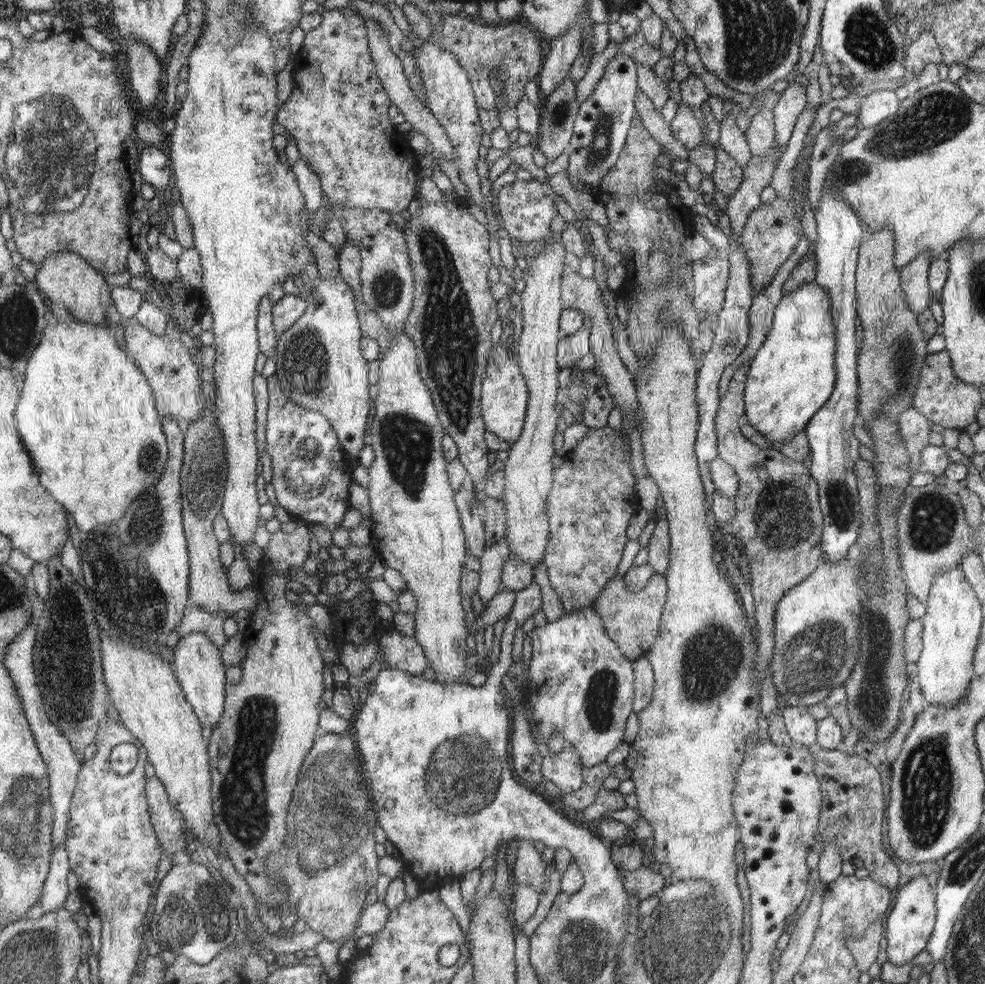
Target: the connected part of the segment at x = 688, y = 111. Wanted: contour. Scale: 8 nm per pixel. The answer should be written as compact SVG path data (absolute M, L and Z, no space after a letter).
M683 100L677 106L678 111L674 118L670 120L671 130L674 136L690 151L702 142L703 129L700 126L701 119L696 118L692 108Z

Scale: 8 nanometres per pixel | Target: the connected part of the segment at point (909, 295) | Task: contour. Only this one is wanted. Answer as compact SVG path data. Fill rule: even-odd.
M926 250L916 257L916 260L900 267L899 270L907 303L916 314L928 309L935 296L928 282L928 271L932 261L931 253Z

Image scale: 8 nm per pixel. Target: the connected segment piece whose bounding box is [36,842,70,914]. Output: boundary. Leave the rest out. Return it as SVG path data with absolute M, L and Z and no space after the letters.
M62 842L56 846L47 880L44 881L40 899L36 901L36 906L42 908L39 913L48 914L65 906L66 898L68 898L68 882L66 882L68 872L70 872L68 850L66 850L65 842Z

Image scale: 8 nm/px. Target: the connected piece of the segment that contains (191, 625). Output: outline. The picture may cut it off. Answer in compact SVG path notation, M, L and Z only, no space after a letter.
M190 603L180 621L179 638L190 632L204 632L206 638L212 639L216 647L223 647L229 639L224 633L224 622L227 618L224 612L206 612Z

